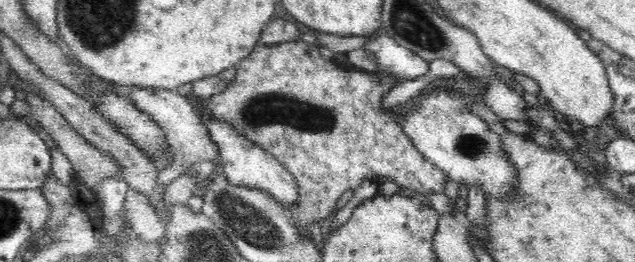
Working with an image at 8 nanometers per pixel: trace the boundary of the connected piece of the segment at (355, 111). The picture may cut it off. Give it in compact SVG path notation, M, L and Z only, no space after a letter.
M302 40L272 45L259 41L254 50L236 66L236 71L226 90L214 94L204 103L205 114L207 118L228 123L236 133L276 157L294 175L298 190L302 193L296 216L300 241L307 239L308 222L330 216L340 196L348 189L358 190L368 176L378 184L390 178L399 186L399 192L420 200L432 192L444 193L448 174L424 157L404 133L400 114L405 105L398 105L389 111L382 107L382 98L395 85L383 84L376 73L358 69L350 62L327 60L320 54L318 45Z

